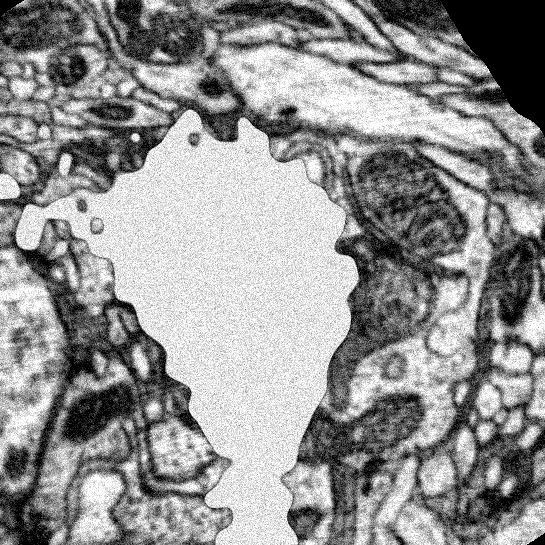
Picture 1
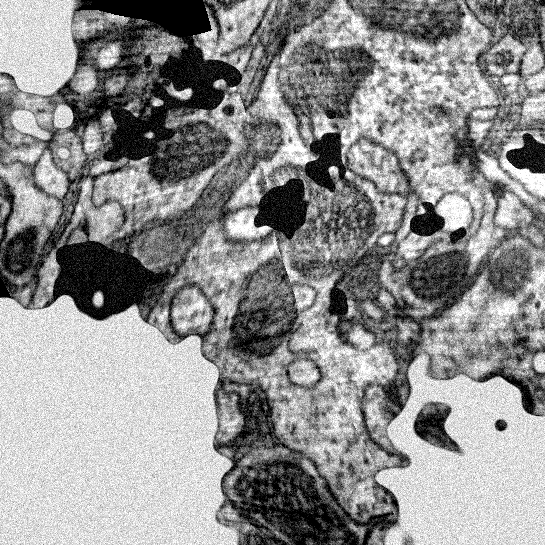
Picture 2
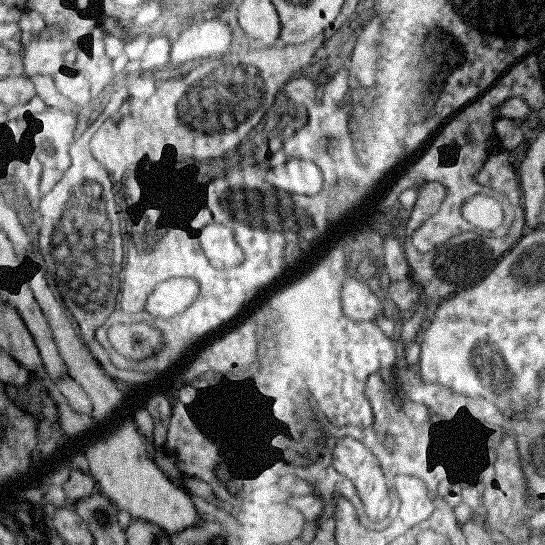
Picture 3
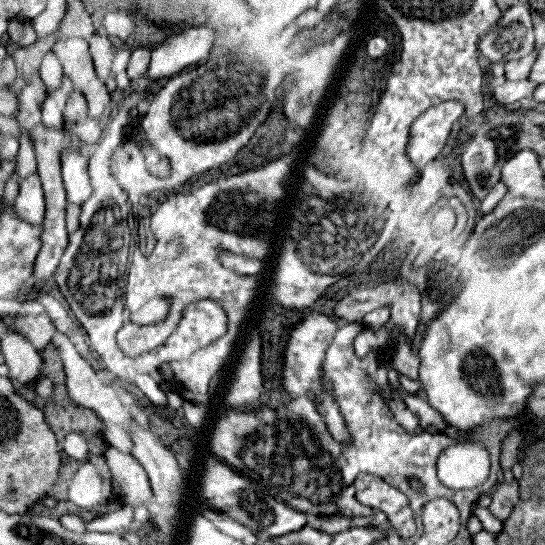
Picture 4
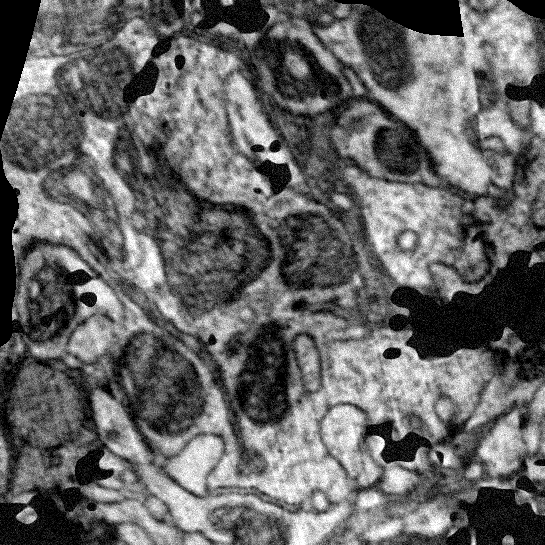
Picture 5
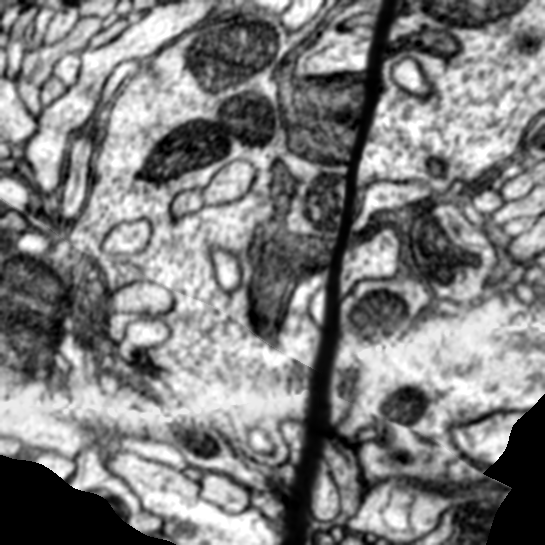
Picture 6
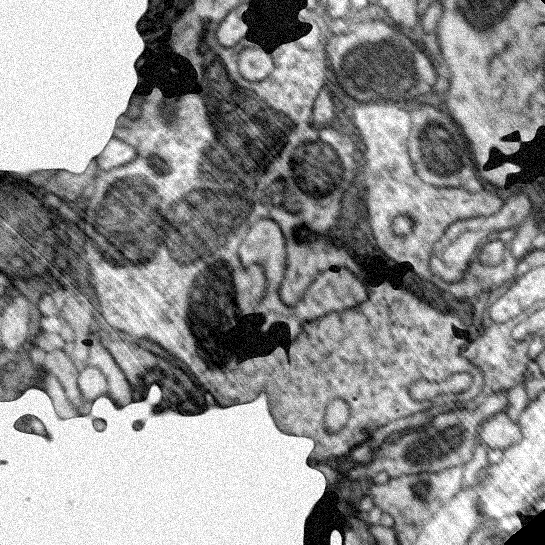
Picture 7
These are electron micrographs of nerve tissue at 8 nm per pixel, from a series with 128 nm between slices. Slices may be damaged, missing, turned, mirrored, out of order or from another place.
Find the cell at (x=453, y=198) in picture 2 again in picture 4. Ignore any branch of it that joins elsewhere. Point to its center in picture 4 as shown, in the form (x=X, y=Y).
(x=444, y=219)

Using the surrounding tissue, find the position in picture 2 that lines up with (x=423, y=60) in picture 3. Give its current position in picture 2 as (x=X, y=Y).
(x=341, y=71)

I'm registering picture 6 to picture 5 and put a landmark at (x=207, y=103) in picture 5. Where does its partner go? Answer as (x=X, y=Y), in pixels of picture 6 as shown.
(x=448, y=155)

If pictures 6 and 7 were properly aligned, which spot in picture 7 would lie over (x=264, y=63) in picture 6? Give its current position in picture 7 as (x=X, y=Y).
(x=147, y=193)

